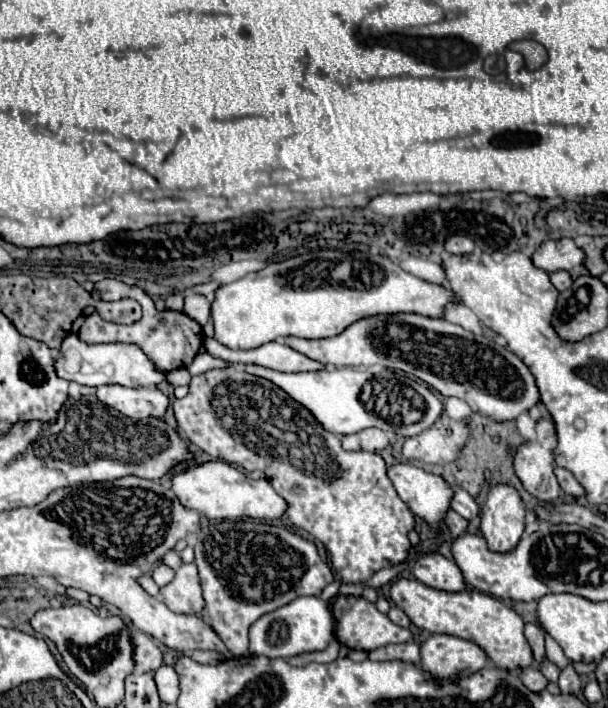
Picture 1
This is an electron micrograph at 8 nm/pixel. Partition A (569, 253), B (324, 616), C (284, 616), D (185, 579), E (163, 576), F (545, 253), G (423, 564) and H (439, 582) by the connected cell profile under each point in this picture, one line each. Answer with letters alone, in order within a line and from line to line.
A F
B C
D
E
G H

